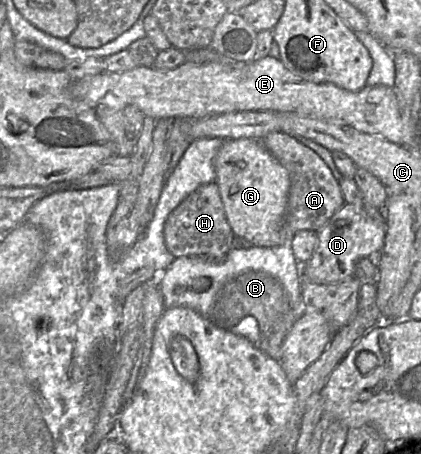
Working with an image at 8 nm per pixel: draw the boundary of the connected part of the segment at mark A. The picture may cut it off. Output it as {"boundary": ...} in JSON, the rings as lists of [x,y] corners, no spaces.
{"boundary":[[[274,131],[261,139],[263,145],[287,170],[290,188],[286,211],[277,225],[279,235],[289,242],[300,230],[318,231],[345,204],[339,183],[323,159],[297,137]]]}

